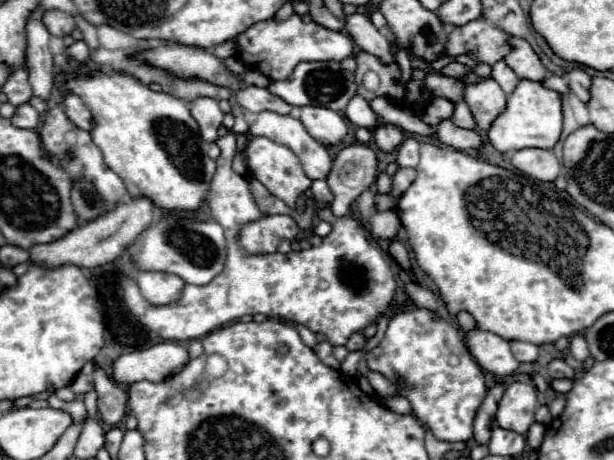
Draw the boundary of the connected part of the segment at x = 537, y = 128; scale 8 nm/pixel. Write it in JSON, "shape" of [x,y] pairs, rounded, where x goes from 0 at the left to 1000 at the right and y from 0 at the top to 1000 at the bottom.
{"shape":[[[850,174],[840,196],[827,209],[824,239],[805,261],[795,283],[798,313],[814,326],[850,326],[850,322],[902,322],[915,291],[915,209],[879,178]]]}

